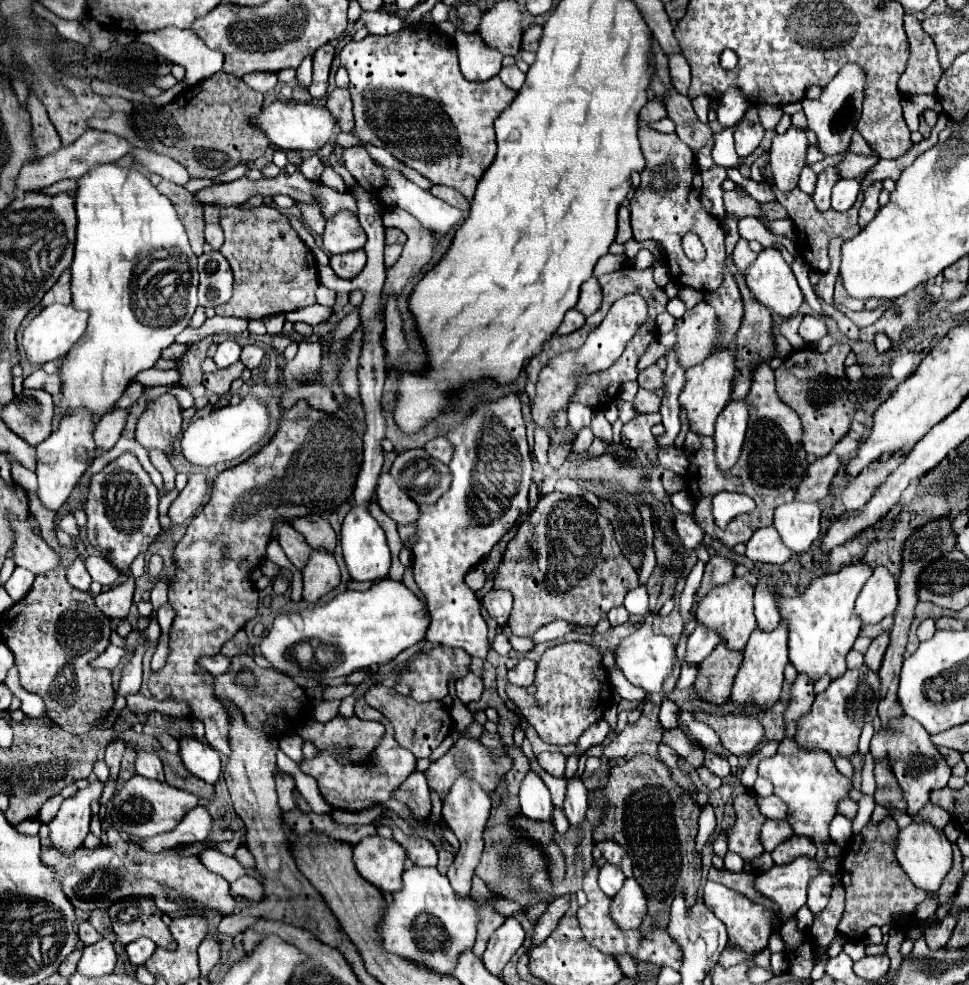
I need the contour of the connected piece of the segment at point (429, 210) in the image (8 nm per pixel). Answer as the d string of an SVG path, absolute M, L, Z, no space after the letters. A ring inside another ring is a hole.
M383 170L387 176L387 186L377 192L377 198L385 206L397 206L413 214L423 228L435 234L439 242L463 218L463 212L459 208L431 196L427 190L421 190L417 184L409 182L397 170Z

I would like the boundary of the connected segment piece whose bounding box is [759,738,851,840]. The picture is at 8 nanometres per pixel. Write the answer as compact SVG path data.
M793 738L779 744L775 756L759 762L759 776L773 784L773 794L787 804L787 822L795 834L805 834L817 840L829 838L829 822L837 814L837 802L847 796L851 780L833 766L833 758L823 750L799 748Z

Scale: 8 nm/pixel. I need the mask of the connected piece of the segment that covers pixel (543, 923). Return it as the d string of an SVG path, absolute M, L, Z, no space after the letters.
M569 894L557 898L547 910L545 914L539 918L539 922L533 928L533 938L531 944L543 944L543 940L555 930L555 926L559 924L559 920L565 916L565 912L569 910Z

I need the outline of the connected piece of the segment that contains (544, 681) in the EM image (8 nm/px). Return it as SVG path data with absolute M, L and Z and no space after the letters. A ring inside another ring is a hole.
M565 642L547 648L537 664L535 694L527 688L507 684L507 696L517 704L525 720L537 730L540 738L552 745L575 743L577 738L611 706L613 690L609 672L603 666L601 650L585 642Z

